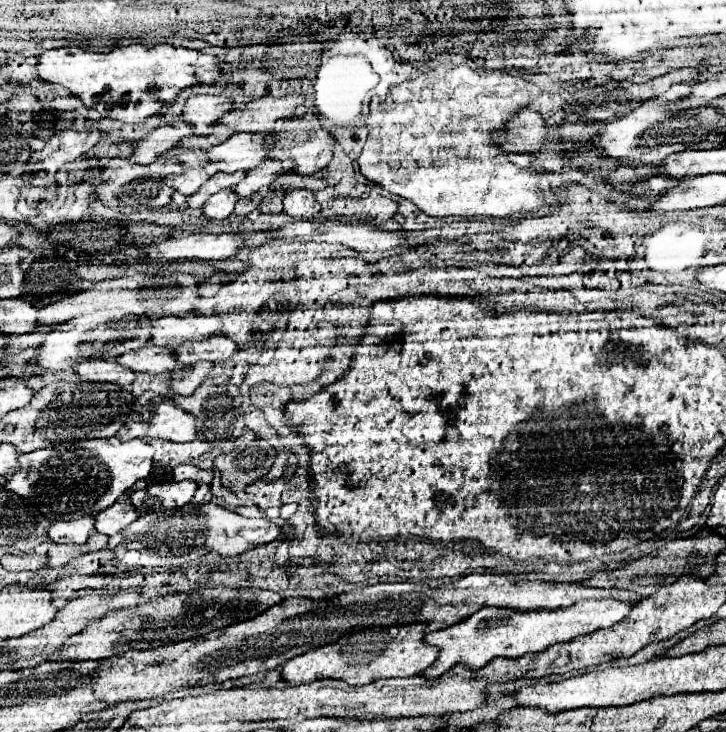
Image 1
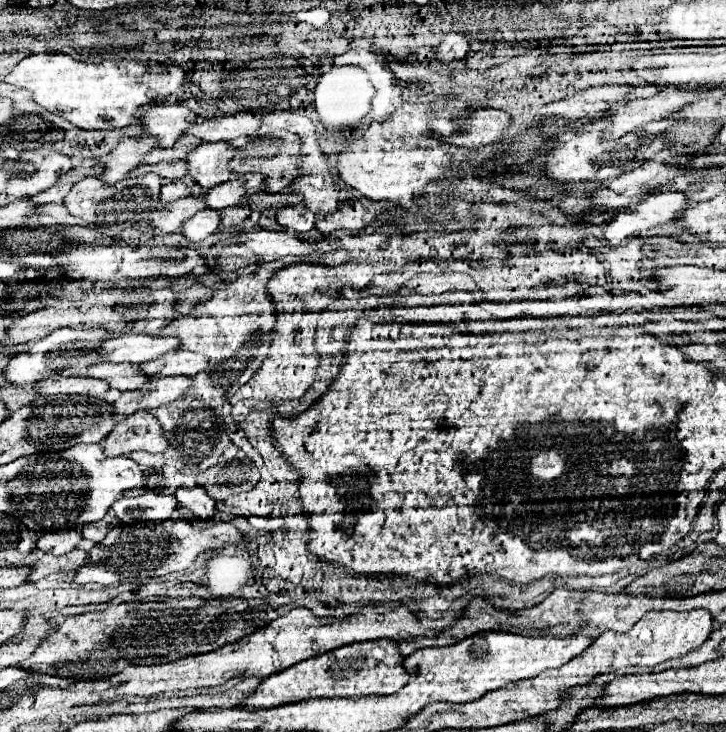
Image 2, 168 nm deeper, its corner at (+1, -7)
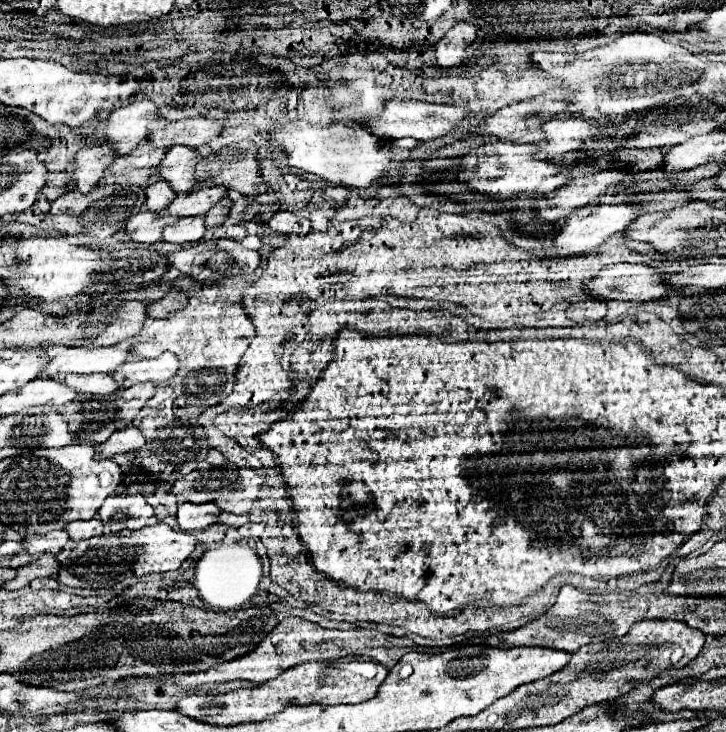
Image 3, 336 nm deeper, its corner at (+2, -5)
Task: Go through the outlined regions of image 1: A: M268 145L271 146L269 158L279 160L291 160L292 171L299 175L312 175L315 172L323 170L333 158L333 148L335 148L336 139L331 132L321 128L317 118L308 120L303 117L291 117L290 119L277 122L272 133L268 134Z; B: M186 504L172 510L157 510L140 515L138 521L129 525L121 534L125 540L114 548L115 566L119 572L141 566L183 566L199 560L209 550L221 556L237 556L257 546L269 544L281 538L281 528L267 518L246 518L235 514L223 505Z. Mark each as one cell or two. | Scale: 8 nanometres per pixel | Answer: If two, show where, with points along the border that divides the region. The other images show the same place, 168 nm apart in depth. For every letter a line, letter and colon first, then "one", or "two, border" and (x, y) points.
A: one
B: one

